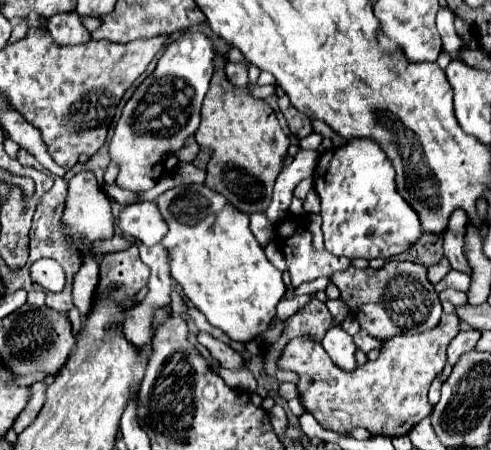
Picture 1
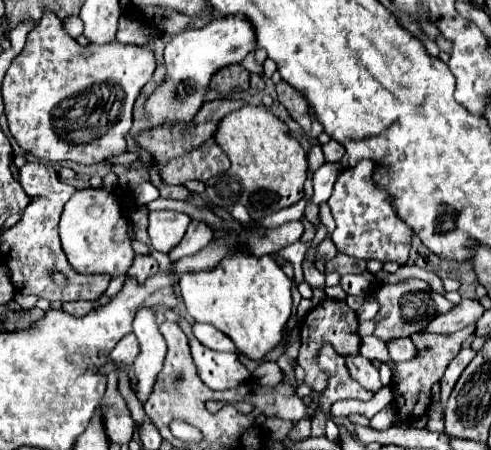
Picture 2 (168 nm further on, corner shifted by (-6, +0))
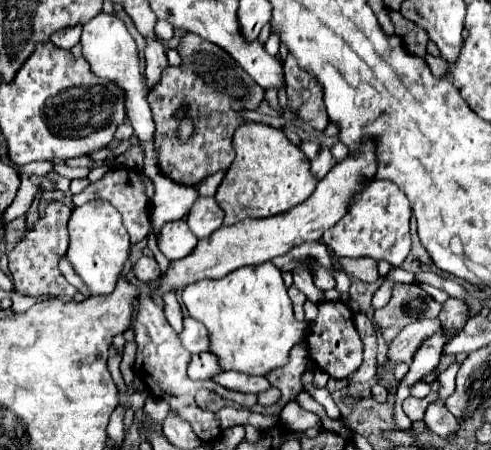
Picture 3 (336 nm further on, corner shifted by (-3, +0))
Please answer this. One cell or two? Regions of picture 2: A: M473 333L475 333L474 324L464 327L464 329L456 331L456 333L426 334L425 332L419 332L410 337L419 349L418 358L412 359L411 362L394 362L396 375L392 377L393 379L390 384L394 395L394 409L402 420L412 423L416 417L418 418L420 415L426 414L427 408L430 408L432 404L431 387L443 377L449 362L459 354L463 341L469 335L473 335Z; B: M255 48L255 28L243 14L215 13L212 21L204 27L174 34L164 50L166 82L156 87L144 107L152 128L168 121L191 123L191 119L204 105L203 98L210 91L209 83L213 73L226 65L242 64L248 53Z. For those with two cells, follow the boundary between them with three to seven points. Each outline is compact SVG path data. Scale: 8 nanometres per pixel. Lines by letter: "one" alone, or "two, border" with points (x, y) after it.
A: one
B: one

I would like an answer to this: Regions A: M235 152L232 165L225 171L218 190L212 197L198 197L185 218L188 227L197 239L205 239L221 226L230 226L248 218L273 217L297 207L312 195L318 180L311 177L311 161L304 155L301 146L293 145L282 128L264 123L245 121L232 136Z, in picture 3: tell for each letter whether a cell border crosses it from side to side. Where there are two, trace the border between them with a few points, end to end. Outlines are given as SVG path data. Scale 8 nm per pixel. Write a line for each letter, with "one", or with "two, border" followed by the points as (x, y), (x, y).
A: two, border (213, 196), (213, 199), (223, 211), (223, 225)

